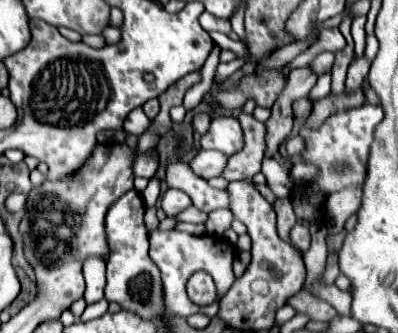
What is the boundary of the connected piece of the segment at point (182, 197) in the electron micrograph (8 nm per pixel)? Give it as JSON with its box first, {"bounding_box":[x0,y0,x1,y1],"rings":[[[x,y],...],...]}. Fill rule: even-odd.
{"bounding_box":[160,189,192,217],"rings":[[[168,189],[164,195],[162,195],[162,201],[160,201],[160,207],[164,209],[164,213],[170,217],[178,215],[180,211],[184,211],[192,201],[188,199],[188,195],[184,191],[176,191],[176,189]]]}

